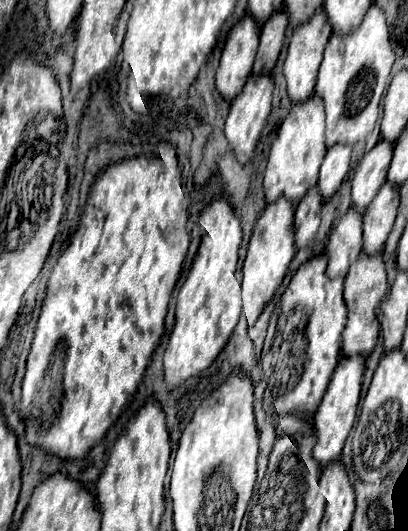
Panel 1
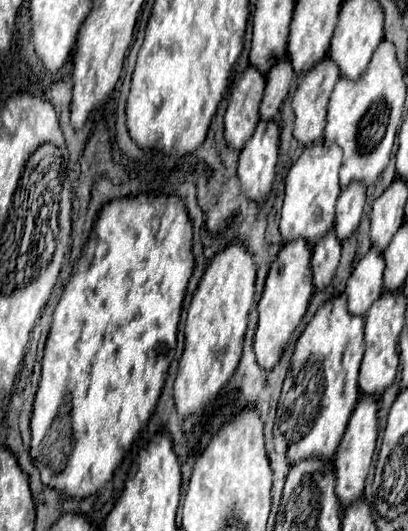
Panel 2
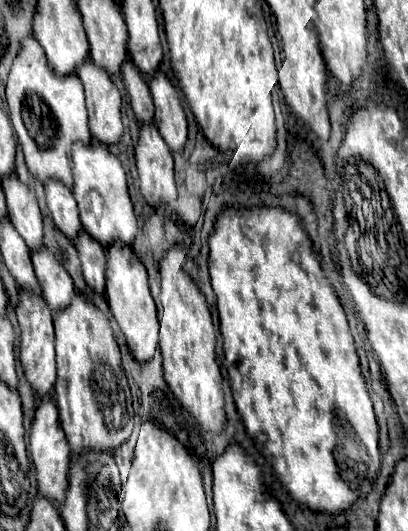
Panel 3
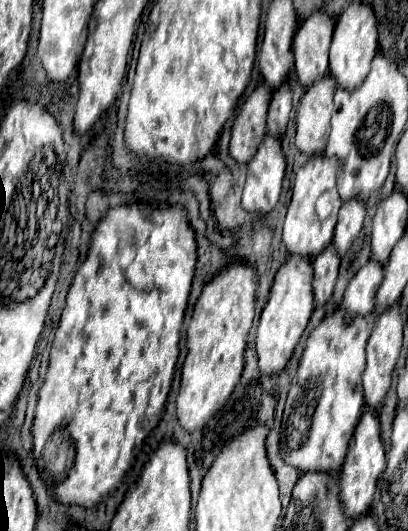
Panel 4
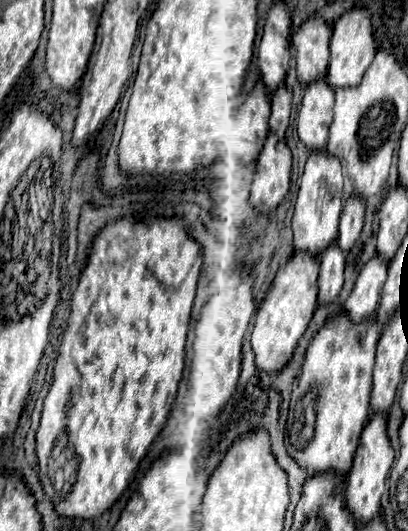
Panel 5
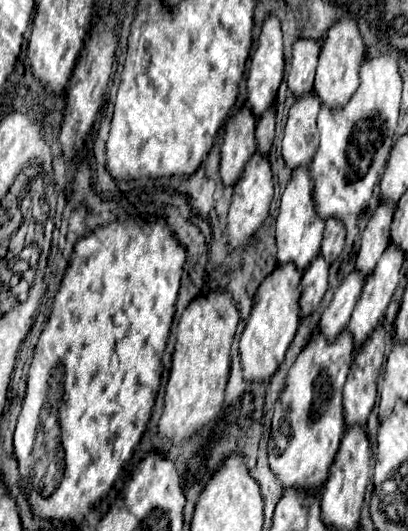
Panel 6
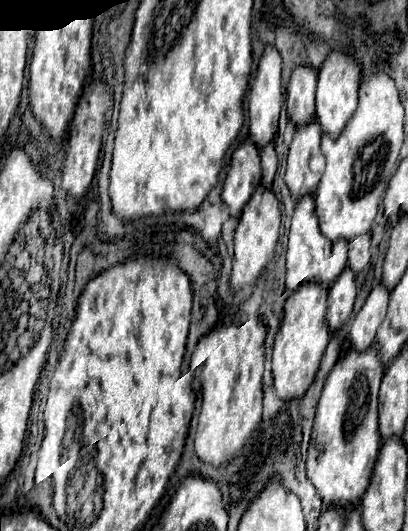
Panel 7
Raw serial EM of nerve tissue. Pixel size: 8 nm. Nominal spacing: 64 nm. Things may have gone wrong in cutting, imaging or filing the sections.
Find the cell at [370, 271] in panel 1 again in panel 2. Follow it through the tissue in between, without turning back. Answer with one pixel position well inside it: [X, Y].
[386, 320]

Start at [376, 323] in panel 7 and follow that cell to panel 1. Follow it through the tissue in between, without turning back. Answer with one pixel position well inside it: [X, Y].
[344, 245]

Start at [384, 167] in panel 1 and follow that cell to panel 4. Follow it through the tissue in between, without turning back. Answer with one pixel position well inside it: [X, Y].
[389, 224]

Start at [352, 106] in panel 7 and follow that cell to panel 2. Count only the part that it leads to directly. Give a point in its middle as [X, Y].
[361, 30]

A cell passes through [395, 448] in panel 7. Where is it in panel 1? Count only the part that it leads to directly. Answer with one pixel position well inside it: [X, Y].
[334, 420]

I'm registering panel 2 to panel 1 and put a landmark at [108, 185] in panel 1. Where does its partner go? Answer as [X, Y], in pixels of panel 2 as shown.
[109, 215]

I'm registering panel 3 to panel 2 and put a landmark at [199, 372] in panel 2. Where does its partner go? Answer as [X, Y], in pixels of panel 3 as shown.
[201, 383]

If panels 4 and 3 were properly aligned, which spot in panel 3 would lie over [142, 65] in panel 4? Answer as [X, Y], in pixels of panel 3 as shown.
[267, 56]

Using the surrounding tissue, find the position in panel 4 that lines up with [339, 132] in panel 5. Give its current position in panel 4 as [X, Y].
[338, 140]

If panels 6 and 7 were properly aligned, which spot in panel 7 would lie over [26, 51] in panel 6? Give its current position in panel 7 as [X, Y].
[23, 89]

